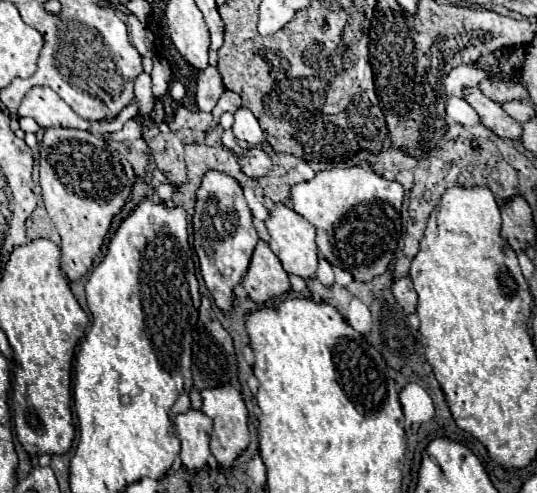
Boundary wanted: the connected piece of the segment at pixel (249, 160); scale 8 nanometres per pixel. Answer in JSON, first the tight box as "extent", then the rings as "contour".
{"extent":[240,146,274,178],"contour":[[[258,146],[258,148],[250,148],[246,156],[240,158],[240,166],[242,166],[242,172],[250,178],[260,178],[260,176],[266,176],[272,168],[274,168],[274,162],[272,158]]]}

